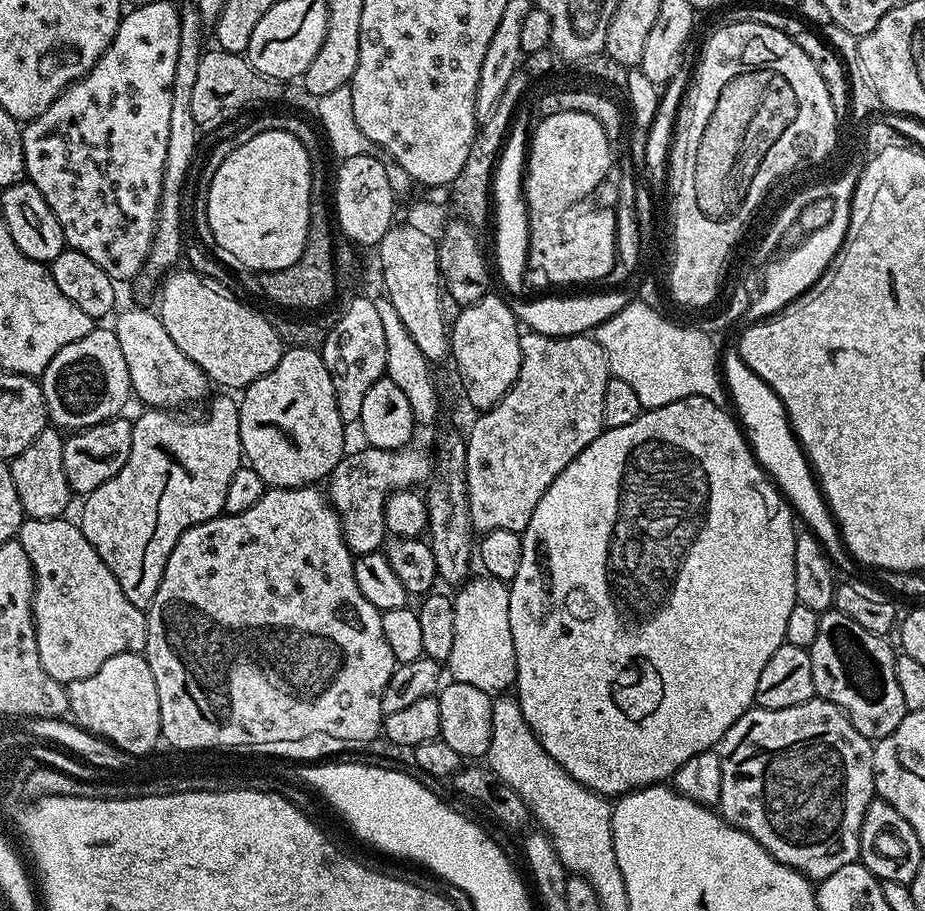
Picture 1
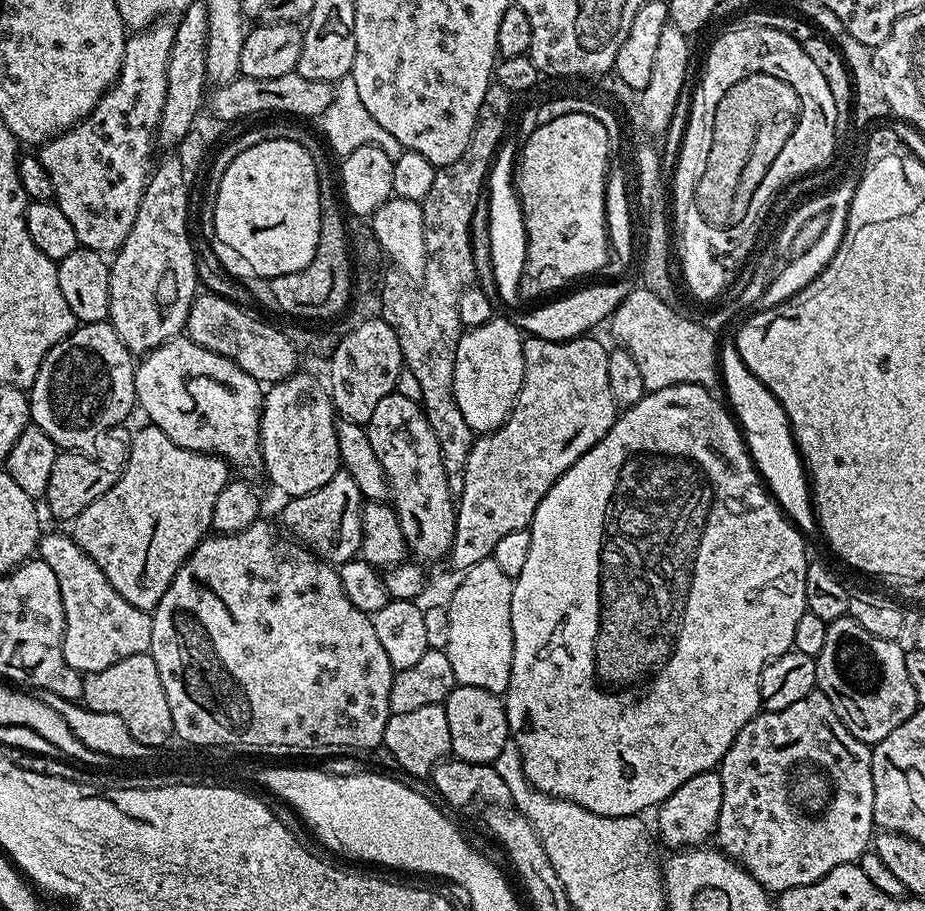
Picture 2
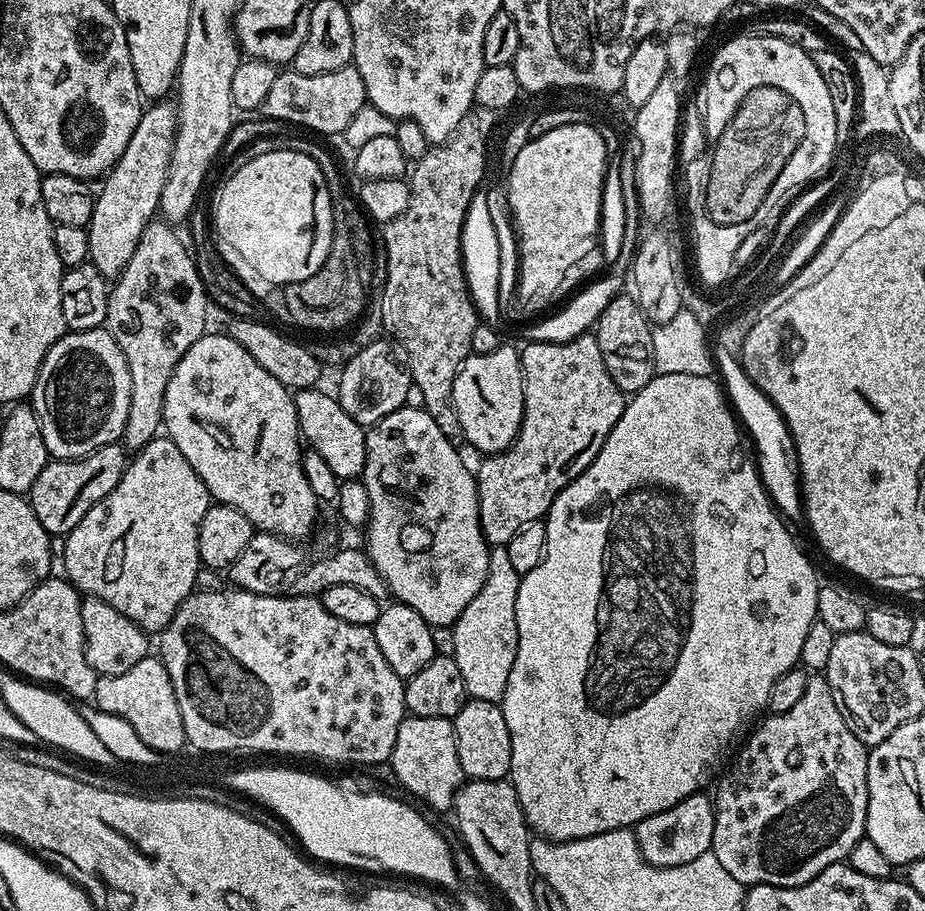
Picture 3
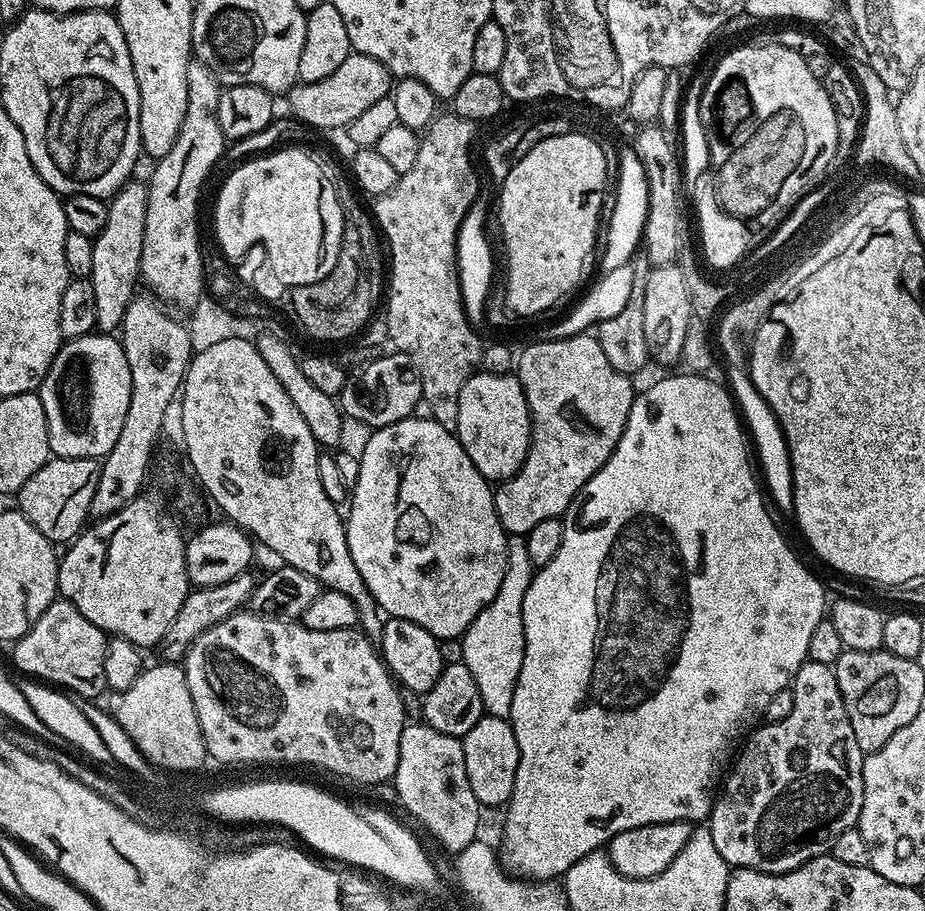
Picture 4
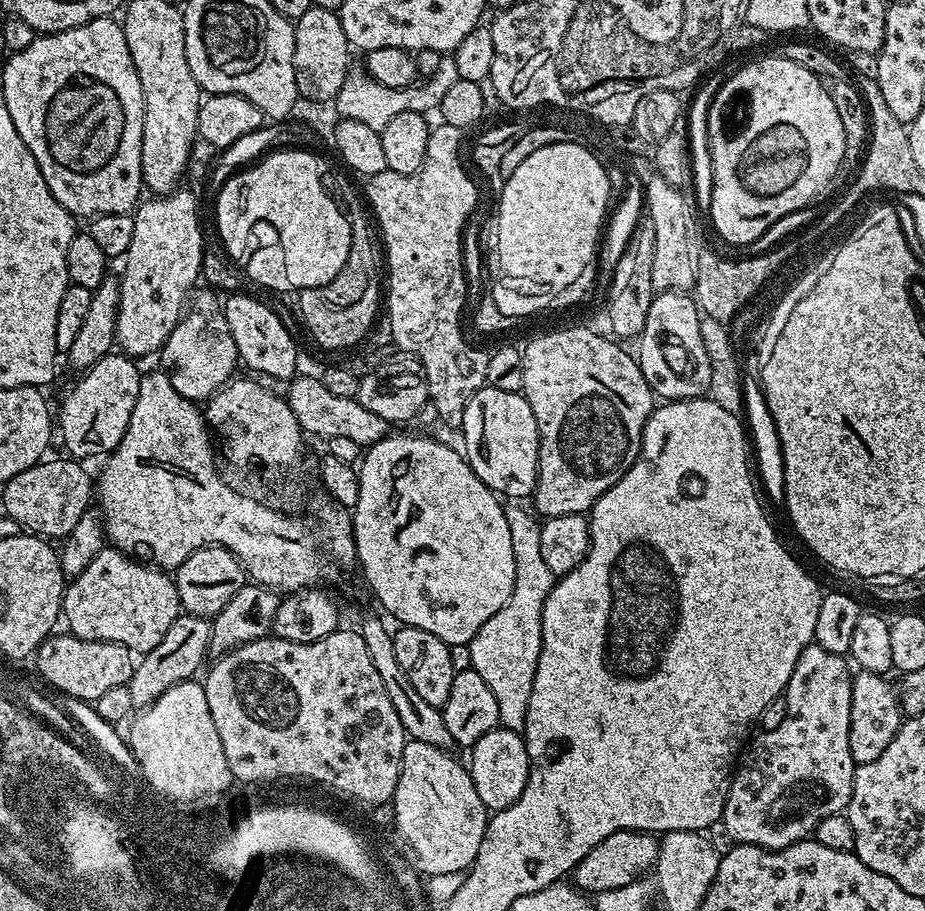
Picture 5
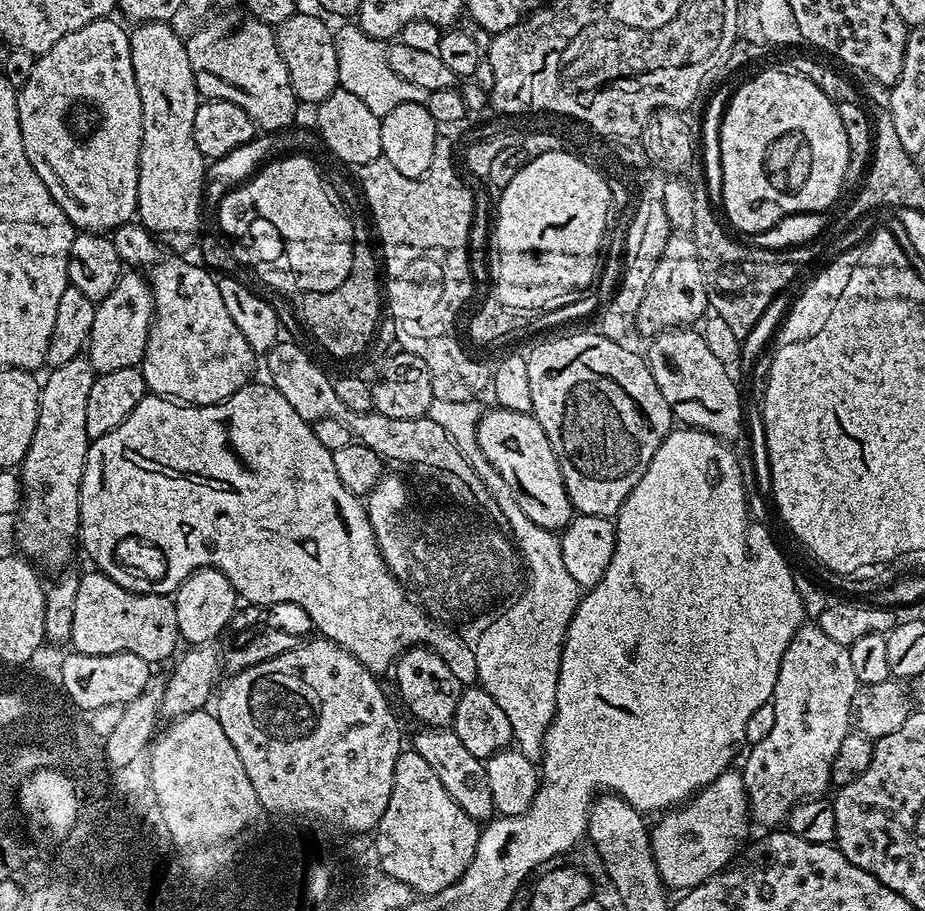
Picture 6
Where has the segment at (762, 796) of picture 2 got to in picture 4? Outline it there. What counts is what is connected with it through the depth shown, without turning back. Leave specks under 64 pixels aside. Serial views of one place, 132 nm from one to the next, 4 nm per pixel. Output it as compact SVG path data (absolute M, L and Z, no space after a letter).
M807 659L798 670L798 674L792 679L790 687L794 694L794 710L790 710L790 714L786 714L786 718L764 722L752 729L750 735L743 741L742 747L739 749L738 755L735 757L734 763L731 765L712 805L710 827L714 846L718 846L718 854L722 854L724 861L733 869L749 868L766 874L789 872L814 858L829 855L834 846L834 838L838 838L838 834L855 828L860 823L862 790L864 789L862 786L862 766L866 753L858 746L858 738L854 738L854 726L850 726L850 718L846 714L846 706L842 702L842 690L838 690L835 667L831 664Z

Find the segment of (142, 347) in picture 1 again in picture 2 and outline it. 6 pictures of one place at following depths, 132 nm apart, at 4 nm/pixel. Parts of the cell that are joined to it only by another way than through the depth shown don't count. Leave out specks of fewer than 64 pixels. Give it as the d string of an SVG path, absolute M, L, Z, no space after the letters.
M177 338L168 340L162 346L153 348L151 352L143 357L144 361L136 364L136 402L139 411L144 411L149 416L151 427L162 430L162 434L166 434L178 446L188 448L191 452L207 452L210 456L219 456L225 464L236 468L257 468L261 467L260 459L260 418L264 406L264 392L260 381L256 380L250 374L246 374L246 370L242 370L233 360L226 358L222 354L214 354L214 350L206 350L202 346L198 346L193 340L187 338Z

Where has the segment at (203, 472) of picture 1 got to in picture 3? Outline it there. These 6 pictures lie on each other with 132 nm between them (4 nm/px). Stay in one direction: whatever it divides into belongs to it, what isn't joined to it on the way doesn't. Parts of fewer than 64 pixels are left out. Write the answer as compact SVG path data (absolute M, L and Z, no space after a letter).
M157 435L141 452L131 457L118 486L114 486L102 502L90 506L86 518L63 537L63 575L85 597L93 596L108 602L118 614L126 614L126 618L144 632L159 634L172 621L178 606L182 606L184 599L197 587L196 579L202 573L198 534L209 506L208 491L202 478L194 474L194 466L182 458L182 450L178 450L167 435Z

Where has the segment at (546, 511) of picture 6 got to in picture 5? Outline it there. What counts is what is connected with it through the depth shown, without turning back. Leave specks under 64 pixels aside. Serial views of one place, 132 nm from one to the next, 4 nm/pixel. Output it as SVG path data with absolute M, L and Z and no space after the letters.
M487 386L479 388L474 398L466 402L459 431L464 432L463 455L484 484L505 497L531 497L536 491L536 464L540 461L540 445L534 410L530 410L523 394Z

